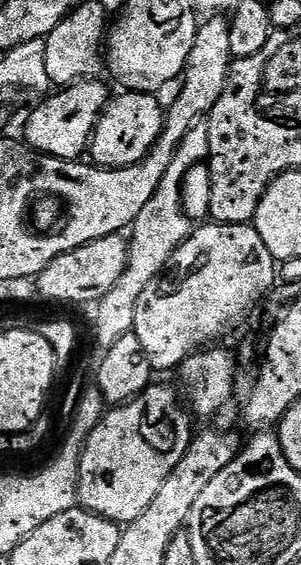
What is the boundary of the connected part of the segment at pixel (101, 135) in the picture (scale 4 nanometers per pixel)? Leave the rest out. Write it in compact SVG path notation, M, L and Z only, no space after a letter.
M123 92L119 95L120 98L112 97L108 101L91 134L90 161L104 170L120 170L137 164L151 153L163 131L165 109L157 102L154 94Z

